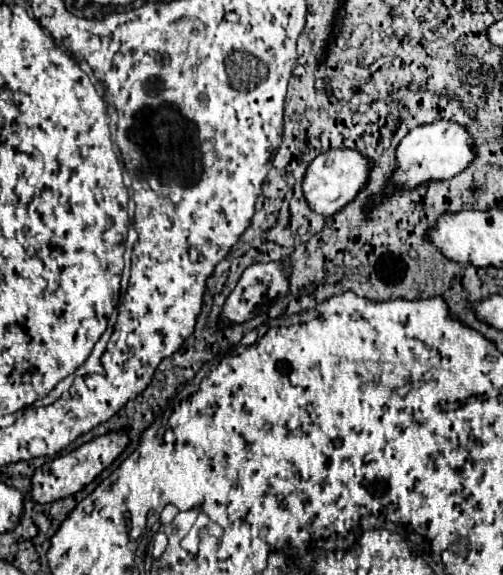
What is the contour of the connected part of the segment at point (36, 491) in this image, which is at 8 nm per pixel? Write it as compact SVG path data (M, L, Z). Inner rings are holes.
M111 432L111 434L99 436L91 442L85 442L83 446L79 446L77 450L73 450L65 456L59 456L59 458L43 464L31 476L31 498L33 498L33 502L47 504L47 502L55 502L55 500L61 500L61 498L67 498L67 496L79 492L83 486L93 482L95 476L99 476L123 452L123 448L127 444L129 444L129 438L125 432Z

